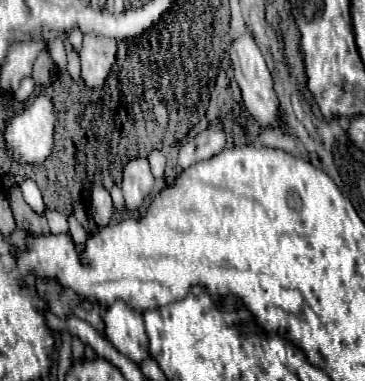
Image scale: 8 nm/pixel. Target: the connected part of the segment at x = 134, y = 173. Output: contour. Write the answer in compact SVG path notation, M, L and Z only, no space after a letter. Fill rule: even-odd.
M145 157L131 159L123 169L123 195L125 195L125 207L131 211L137 211L149 191L153 189L153 173L149 169L149 161Z

